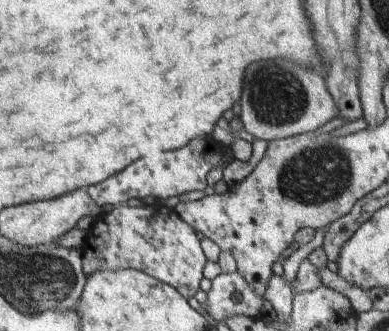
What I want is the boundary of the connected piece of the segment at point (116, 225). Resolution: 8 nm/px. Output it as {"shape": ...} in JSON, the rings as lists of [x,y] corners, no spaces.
{"shape":[[[125,203],[96,217],[79,248],[83,253],[85,274],[100,269],[135,268],[173,286],[187,300],[194,300],[200,281],[204,279],[206,255],[203,255],[201,246],[193,226],[174,208],[161,205],[131,207]]]}

